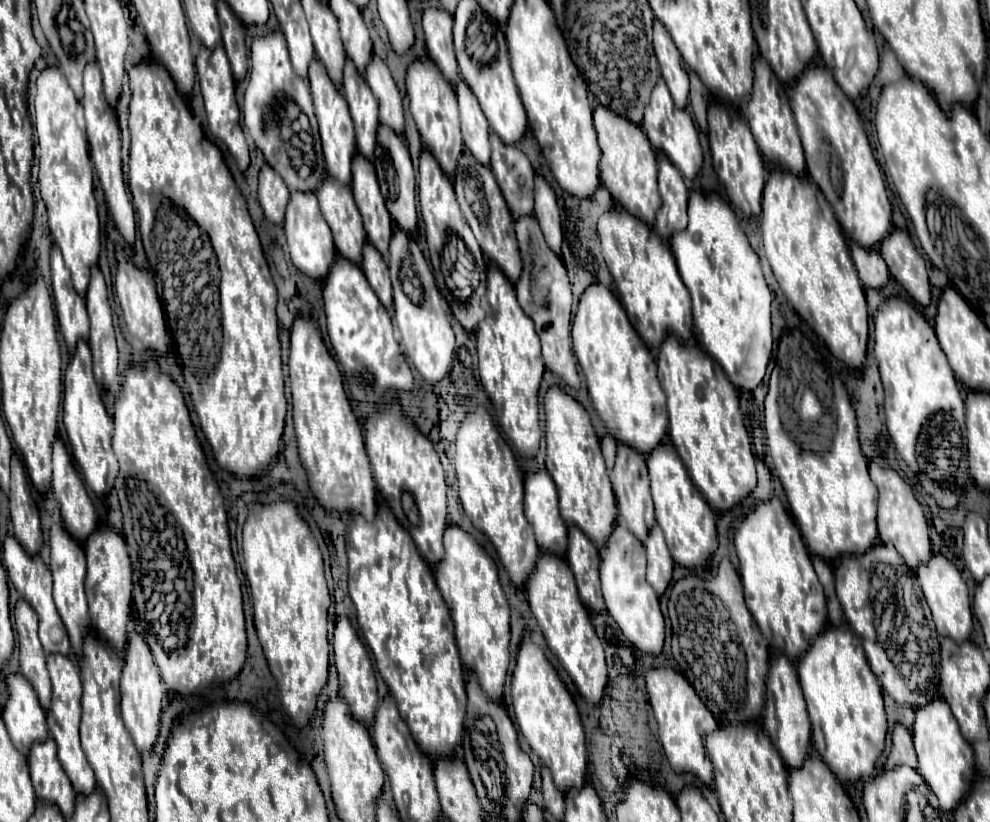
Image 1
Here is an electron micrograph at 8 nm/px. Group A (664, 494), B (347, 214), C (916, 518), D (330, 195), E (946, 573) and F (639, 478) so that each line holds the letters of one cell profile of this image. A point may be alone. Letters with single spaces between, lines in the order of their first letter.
A
B D
C
E
F

